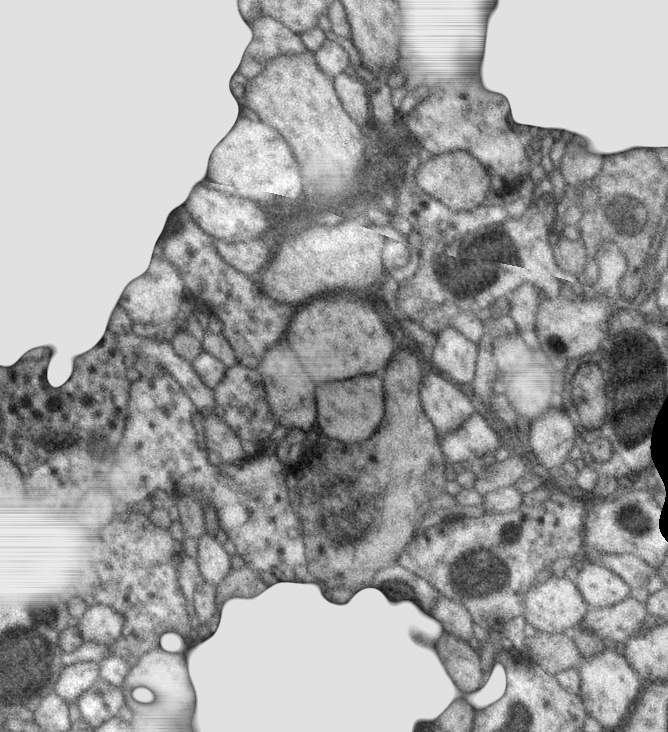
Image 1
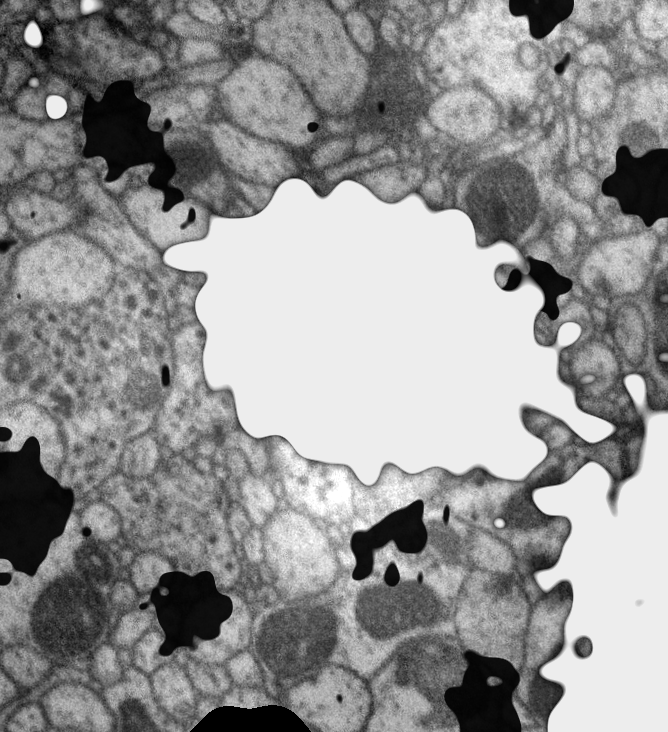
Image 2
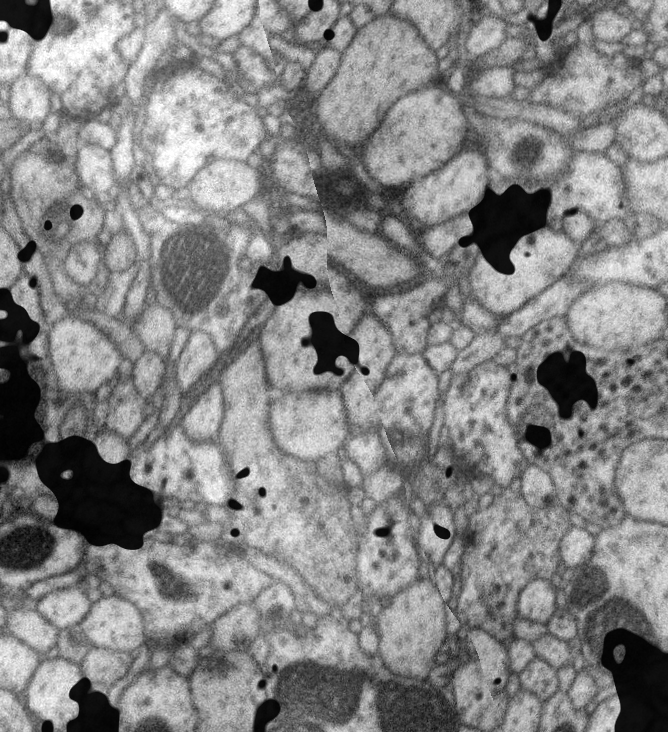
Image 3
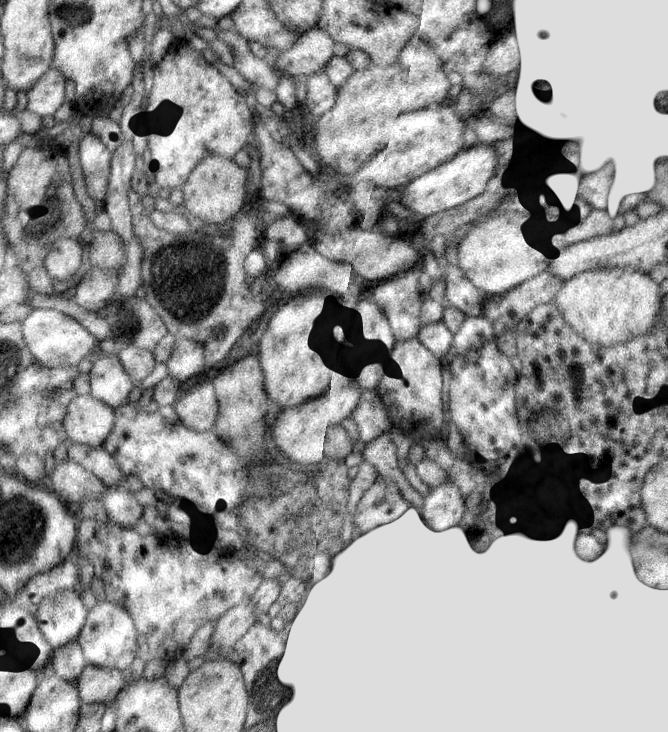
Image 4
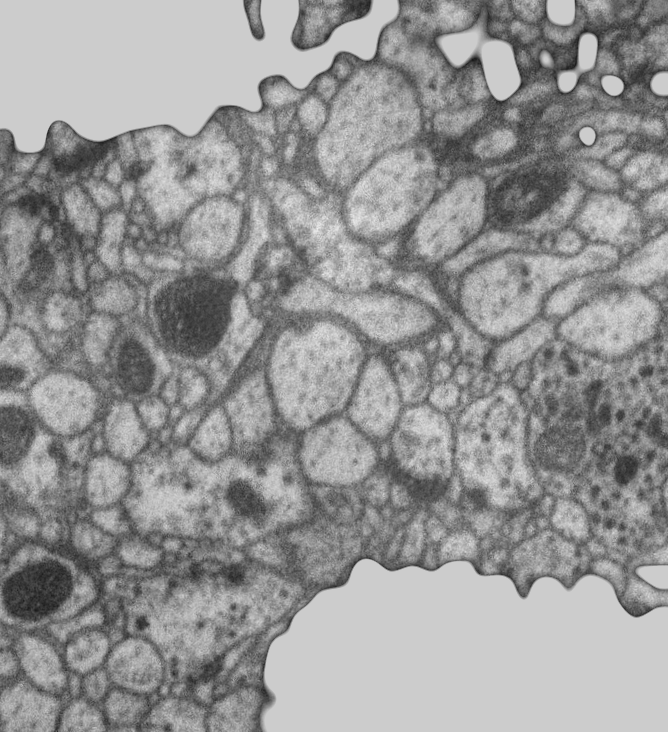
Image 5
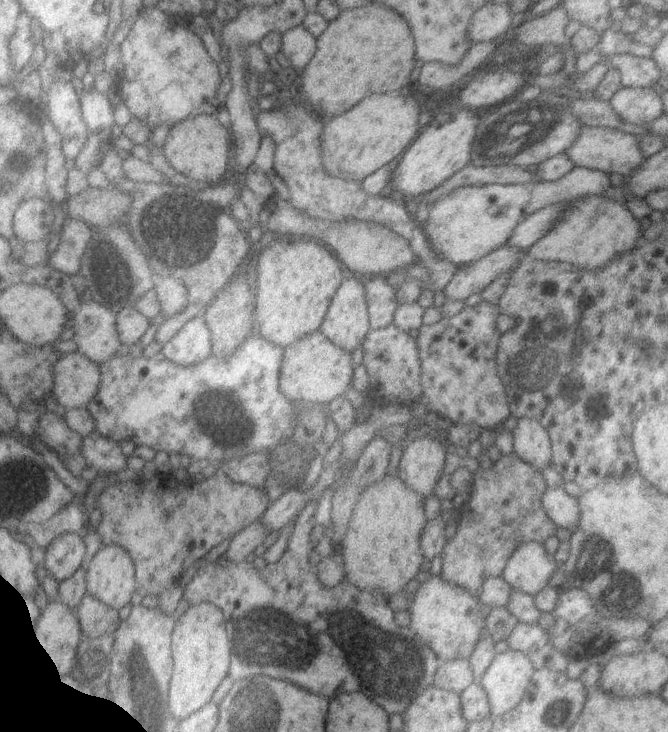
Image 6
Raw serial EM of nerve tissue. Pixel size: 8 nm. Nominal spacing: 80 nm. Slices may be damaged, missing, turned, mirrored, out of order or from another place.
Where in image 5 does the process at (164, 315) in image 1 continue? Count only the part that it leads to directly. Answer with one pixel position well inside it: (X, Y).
(502, 294)

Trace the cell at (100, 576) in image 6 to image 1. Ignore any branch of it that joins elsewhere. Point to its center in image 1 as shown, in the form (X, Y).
(554, 606)

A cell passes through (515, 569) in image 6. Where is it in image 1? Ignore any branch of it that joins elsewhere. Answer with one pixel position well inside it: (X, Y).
(100, 625)

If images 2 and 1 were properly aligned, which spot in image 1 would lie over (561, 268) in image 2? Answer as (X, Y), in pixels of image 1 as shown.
(523, 328)

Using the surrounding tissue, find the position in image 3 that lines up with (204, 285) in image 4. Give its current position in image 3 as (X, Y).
(209, 266)

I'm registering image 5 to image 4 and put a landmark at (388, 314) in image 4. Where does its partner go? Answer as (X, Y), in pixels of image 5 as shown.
(399, 379)

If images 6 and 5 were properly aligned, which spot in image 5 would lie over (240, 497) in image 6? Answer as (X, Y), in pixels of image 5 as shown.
(279, 584)

